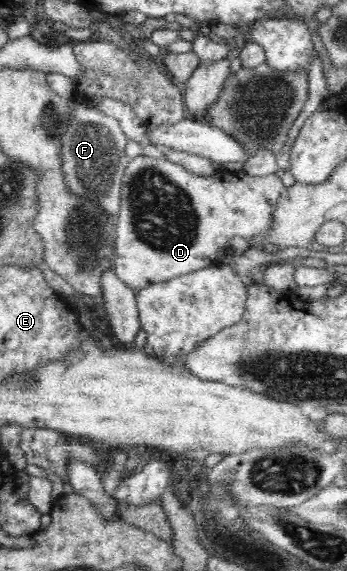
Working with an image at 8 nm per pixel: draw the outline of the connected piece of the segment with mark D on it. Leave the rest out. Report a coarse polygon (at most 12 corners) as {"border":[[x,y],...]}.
{"border":[[138,155],[115,272],[130,288],[261,249],[281,173],[196,176]]}

